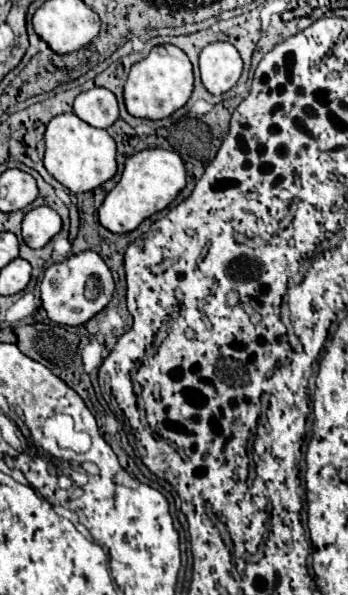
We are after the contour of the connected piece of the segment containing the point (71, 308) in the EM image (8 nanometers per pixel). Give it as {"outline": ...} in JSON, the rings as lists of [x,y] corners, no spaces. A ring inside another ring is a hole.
{"outline":[[[82,251],[80,255],[72,255],[60,263],[54,263],[46,269],[42,285],[42,307],[48,317],[60,325],[84,325],[96,313],[100,313],[112,299],[114,279],[102,257],[94,251]]]}

